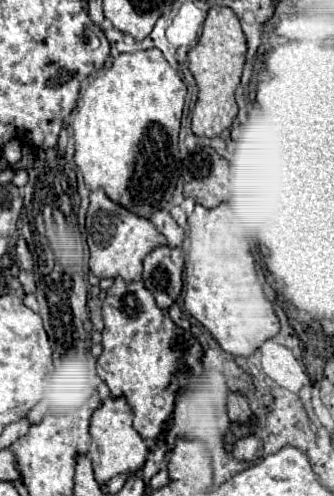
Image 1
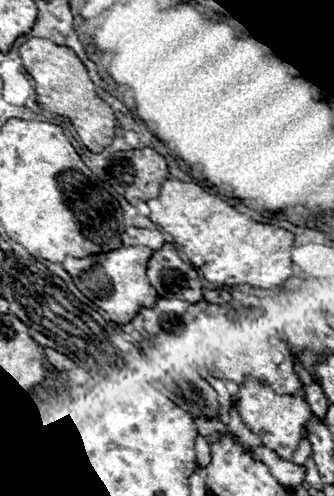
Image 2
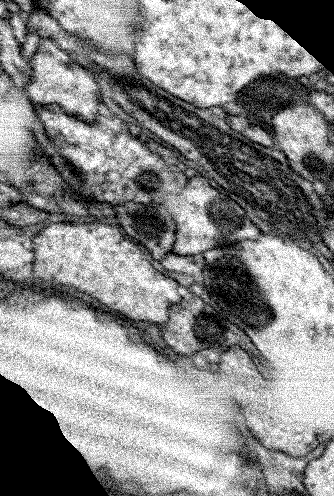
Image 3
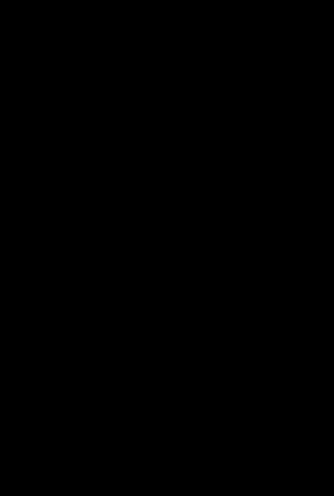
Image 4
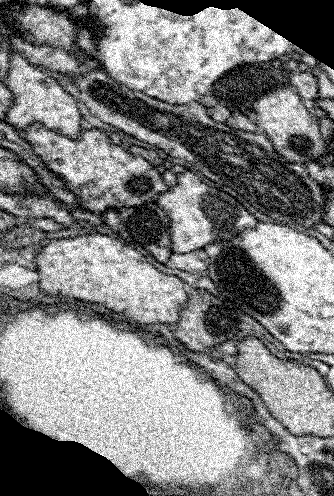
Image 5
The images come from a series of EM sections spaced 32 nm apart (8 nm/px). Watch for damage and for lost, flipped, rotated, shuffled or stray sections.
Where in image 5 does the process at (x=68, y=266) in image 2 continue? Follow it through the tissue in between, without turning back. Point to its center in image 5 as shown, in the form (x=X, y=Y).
(x=199, y=214)

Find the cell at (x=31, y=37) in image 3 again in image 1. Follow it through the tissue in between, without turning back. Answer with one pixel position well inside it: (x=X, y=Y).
(x=114, y=487)

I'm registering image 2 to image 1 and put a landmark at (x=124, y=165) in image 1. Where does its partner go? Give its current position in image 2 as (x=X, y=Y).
(x=68, y=224)

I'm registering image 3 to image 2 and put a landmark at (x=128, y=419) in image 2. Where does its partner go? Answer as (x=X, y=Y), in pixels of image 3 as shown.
(x=203, y=67)

